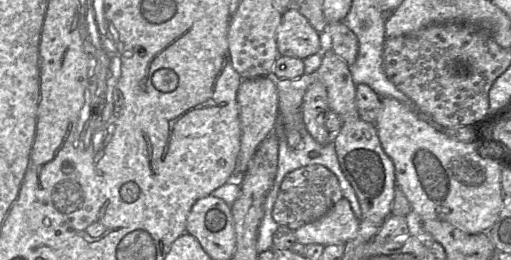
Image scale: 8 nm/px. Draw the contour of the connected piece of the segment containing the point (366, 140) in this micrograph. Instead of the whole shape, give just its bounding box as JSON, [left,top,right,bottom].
[333,118,395,223]

